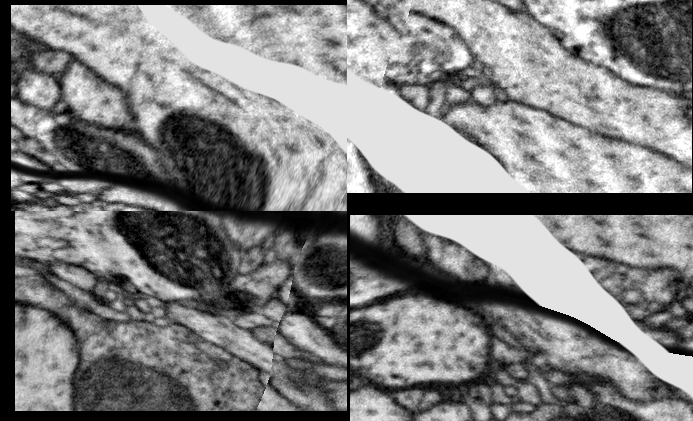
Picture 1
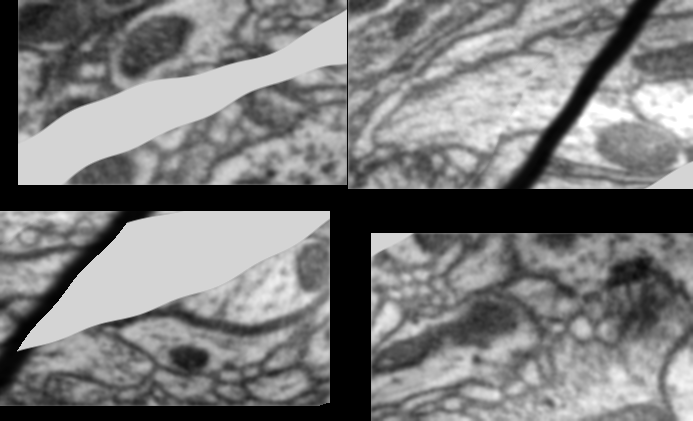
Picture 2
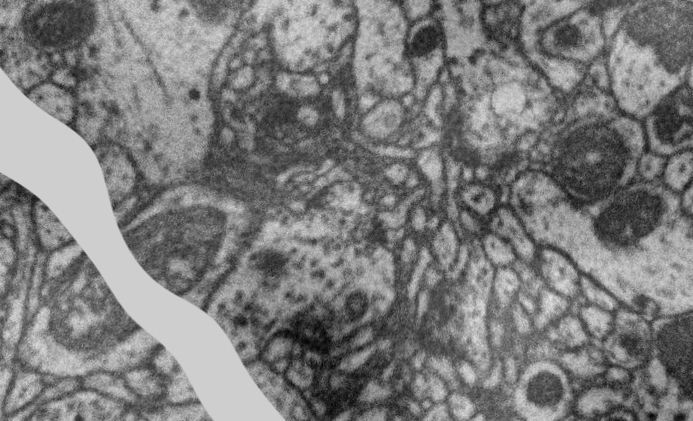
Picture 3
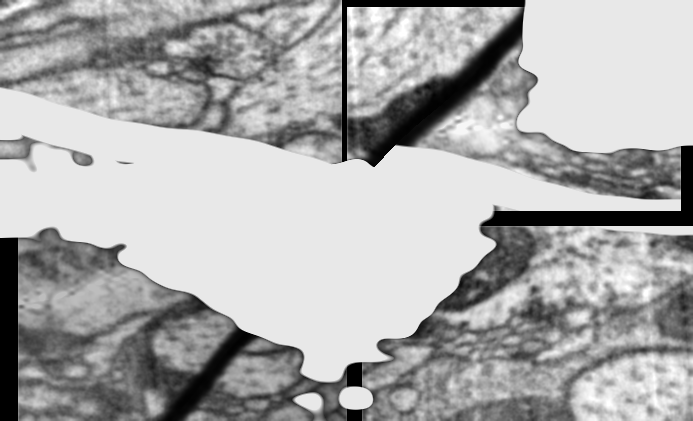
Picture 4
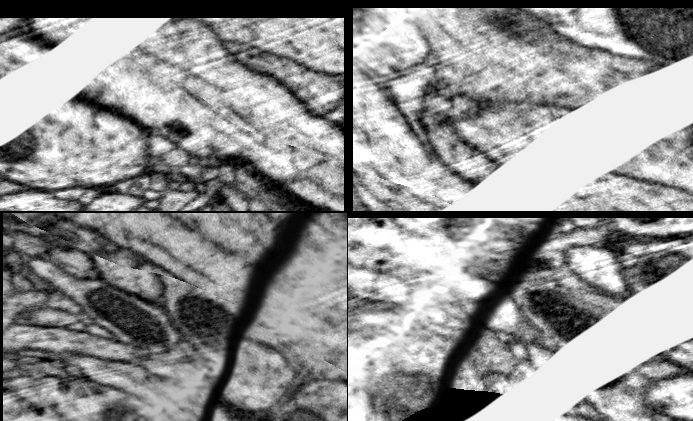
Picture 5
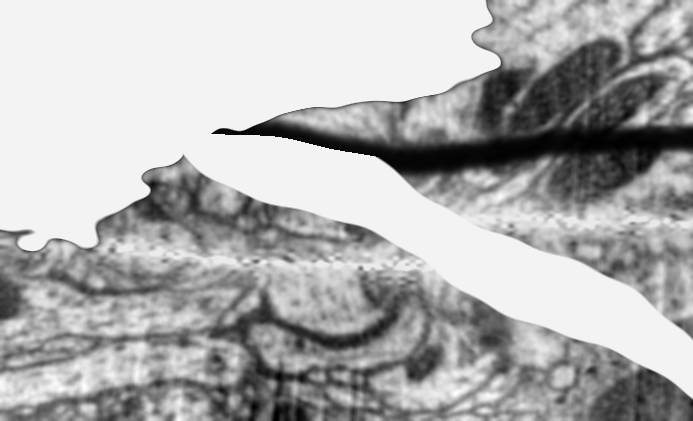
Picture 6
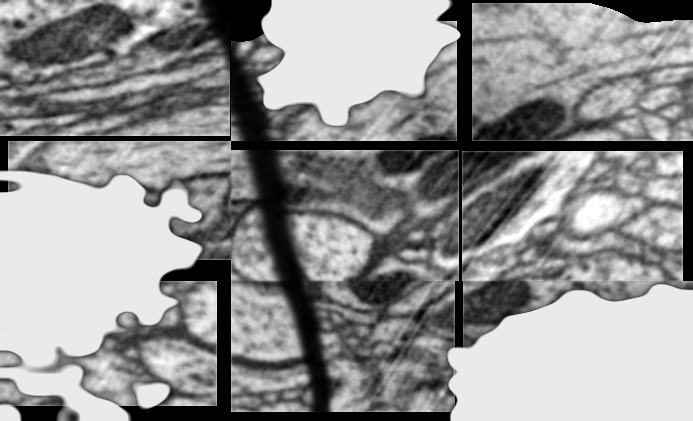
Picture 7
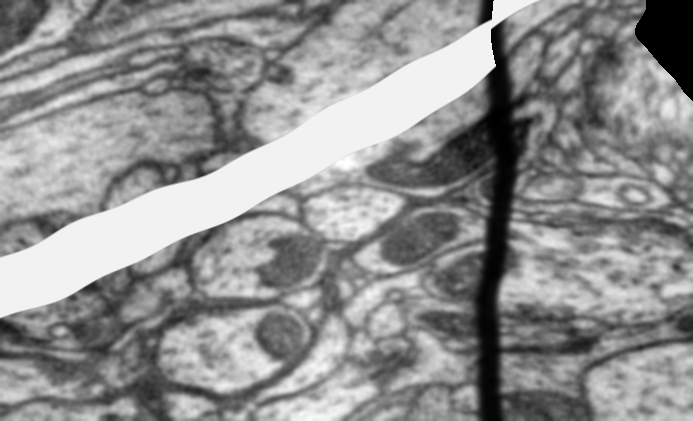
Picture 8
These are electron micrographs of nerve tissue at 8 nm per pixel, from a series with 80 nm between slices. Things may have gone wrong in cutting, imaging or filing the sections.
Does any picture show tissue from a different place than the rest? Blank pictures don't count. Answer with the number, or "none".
3

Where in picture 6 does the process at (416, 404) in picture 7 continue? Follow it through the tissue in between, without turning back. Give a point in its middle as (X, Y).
(532, 345)

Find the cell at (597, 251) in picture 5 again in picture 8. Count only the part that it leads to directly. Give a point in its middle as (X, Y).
(331, 338)

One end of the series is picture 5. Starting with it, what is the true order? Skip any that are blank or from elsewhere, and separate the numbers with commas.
5, 1, 4, 8, 6, 7, 2

